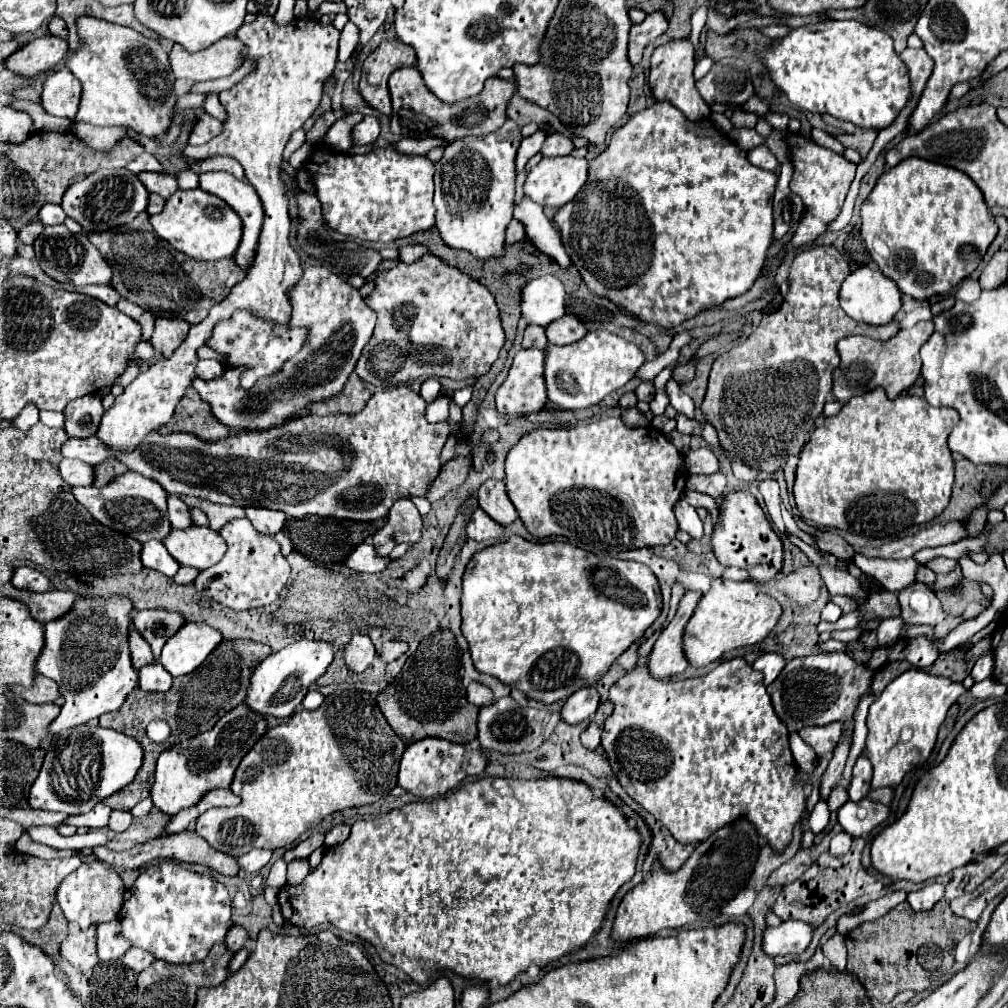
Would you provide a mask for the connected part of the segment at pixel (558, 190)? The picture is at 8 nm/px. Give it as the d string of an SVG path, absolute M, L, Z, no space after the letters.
M557 156L557 158L541 158L537 166L533 166L525 180L525 196L541 206L561 208L587 180L587 160L573 156Z

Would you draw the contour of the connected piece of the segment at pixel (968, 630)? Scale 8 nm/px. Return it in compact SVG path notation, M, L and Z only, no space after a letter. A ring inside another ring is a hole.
M989 606L989 608L987 608L983 614L979 614L977 618L971 618L971 620L961 622L953 632L949 632L949 636L947 636L945 640L937 642L937 646L941 646L941 650L943 650L943 652L953 650L957 644L967 642L967 640L969 640L969 638L973 638L979 630L983 630L987 624L991 624L993 616L995 616L995 610L991 610L991 606Z

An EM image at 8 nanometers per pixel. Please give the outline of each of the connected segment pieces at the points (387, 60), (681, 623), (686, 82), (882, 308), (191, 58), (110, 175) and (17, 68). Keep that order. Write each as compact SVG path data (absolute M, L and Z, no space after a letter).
M381 42L379 48L373 50L363 64L363 76L359 84L359 92L363 100L377 112L391 116L391 98L387 90L387 78L393 74L393 70L413 66L415 60L417 60L415 52L407 44Z
M687 592L677 608L673 622L661 632L659 640L655 642L655 646L651 650L651 658L649 658L649 674L653 678L659 678L659 680L673 678L673 676L685 672L685 668L689 666L689 662L683 654L681 638L683 638L683 628L685 628L687 620L691 618L699 598L701 598L699 592Z
M671 38L669 42L655 48L651 56L651 74L649 74L649 86L655 100L667 100L675 108L679 108L689 120L705 120L711 116L711 108L705 104L705 100L699 96L699 90L695 86L693 78L693 66L695 66L695 48L689 38Z
M859 266L845 278L841 292L839 292L839 302L841 302L841 308L845 310L845 314L851 316L853 320L879 326L879 324L891 322L893 316L897 314L897 310L901 308L901 292L897 288L895 280L887 278L877 268Z
M225 38L195 54L185 52L185 48L175 44L169 52L169 62L173 74L177 78L187 78L189 82L229 76L241 66L241 42Z
M127 168L121 170L99 170L83 180L73 182L63 196L63 210L67 216L77 220L83 226L83 232L89 230L109 230L121 224L129 224L139 212L147 208L149 192L141 184L139 176Z
M43 36L27 42L21 50L5 60L7 70L15 76L37 78L53 68L67 54L67 42L55 36Z

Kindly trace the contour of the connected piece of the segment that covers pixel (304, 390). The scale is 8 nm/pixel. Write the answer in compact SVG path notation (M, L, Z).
M305 268L303 278L291 292L291 300L293 314L289 326L307 326L309 340L305 342L305 348L289 360L289 364L285 364L285 372L281 372L281 376L259 380L249 390L239 386L241 368L225 370L217 380L193 380L193 388L211 404L213 414L217 414L223 424L231 424L235 430L269 430L287 422L291 416L303 416L307 404L339 394L349 374L355 370L363 346L369 342L377 318L375 310L367 306L359 288L339 278L329 268Z

